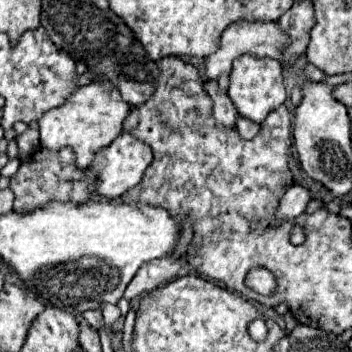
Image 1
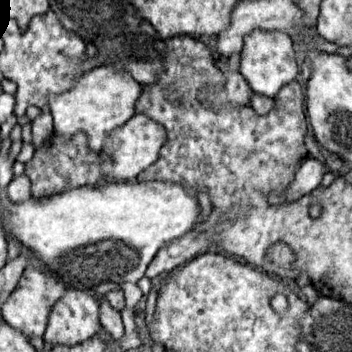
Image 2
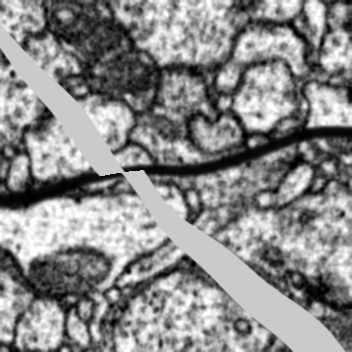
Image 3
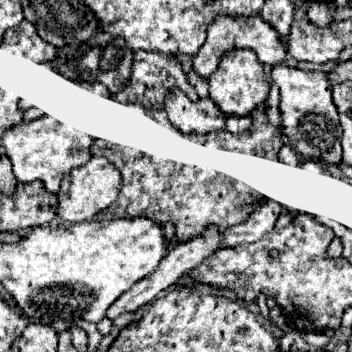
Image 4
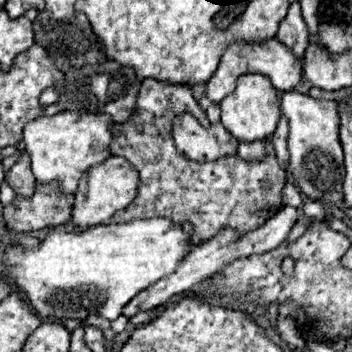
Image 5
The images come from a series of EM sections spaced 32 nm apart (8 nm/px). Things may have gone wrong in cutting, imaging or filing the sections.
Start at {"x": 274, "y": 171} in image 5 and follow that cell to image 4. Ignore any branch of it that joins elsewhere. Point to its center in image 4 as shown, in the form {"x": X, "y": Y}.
{"x": 196, "y": 191}

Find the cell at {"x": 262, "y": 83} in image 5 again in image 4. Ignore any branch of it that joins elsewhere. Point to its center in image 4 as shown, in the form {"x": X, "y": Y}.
{"x": 240, "y": 85}

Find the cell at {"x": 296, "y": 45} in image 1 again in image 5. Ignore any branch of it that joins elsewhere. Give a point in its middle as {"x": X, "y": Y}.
{"x": 292, "y": 32}

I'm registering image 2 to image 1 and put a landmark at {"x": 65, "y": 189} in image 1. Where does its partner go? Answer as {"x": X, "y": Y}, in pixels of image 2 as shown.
{"x": 81, "y": 172}

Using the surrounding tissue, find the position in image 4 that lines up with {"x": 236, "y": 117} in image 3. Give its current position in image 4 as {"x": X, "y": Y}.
{"x": 214, "y": 99}

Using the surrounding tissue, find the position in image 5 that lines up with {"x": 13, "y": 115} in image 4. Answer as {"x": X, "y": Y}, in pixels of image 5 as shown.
{"x": 35, "y": 110}

